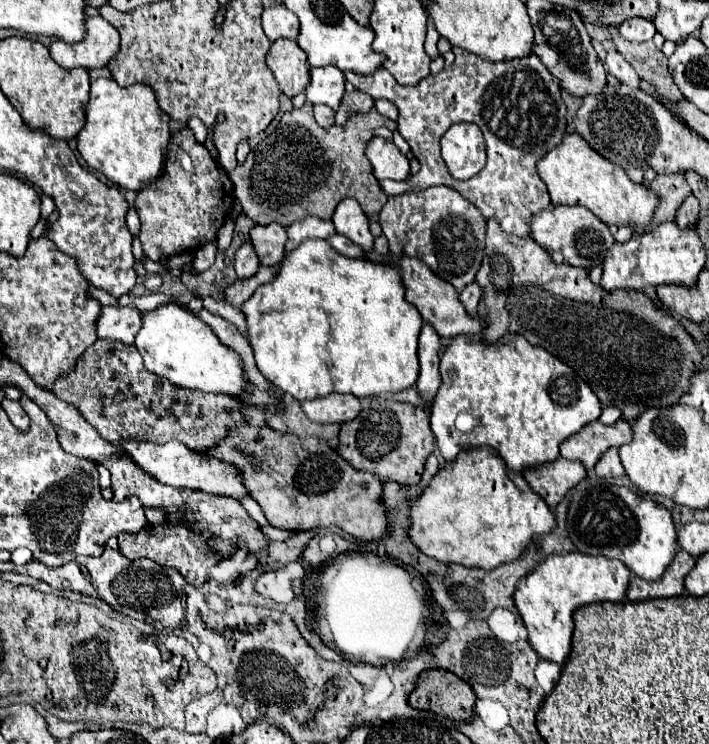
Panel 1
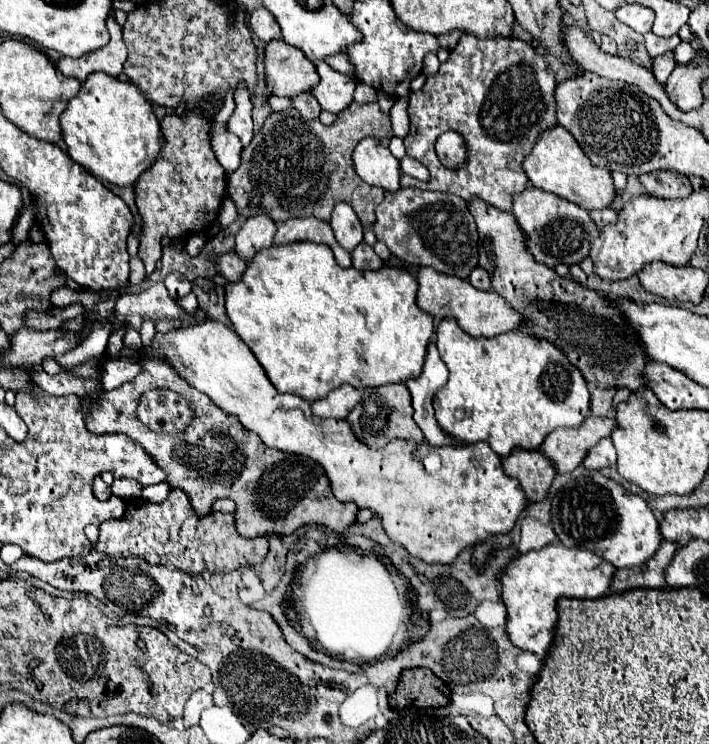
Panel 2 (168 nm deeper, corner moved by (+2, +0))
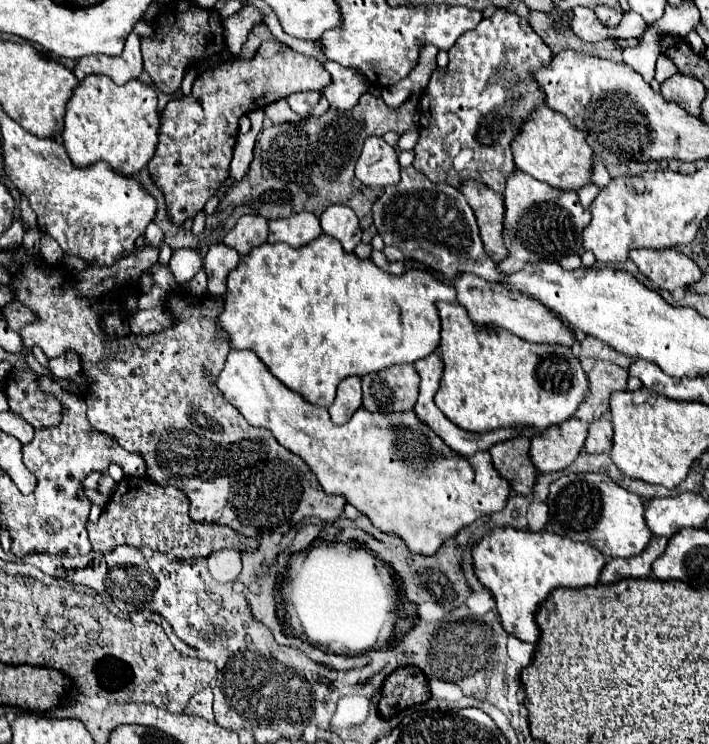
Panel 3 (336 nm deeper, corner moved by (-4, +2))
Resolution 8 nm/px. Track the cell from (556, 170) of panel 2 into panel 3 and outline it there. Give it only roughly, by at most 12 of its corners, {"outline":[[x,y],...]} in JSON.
{"outline":[[546,105],[520,125],[520,171],[562,191],[590,183],[584,133]]}

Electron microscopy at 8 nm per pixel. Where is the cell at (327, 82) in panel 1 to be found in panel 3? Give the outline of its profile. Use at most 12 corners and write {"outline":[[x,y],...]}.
{"outline":[[326,61],[330,107],[348,111],[370,87],[356,69]]}

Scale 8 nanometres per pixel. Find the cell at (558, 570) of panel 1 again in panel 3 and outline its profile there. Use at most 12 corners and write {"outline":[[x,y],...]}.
{"outline":[[492,529],[474,575],[536,645],[538,603],[596,585],[606,557],[550,531]]}

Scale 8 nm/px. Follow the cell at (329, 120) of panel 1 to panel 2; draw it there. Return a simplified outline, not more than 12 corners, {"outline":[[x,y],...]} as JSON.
{"outline":[[310,93],[294,97],[294,107],[306,119],[322,111]]}

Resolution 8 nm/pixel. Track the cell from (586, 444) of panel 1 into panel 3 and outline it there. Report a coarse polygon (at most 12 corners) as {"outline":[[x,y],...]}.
{"outline":[[568,419],[530,437],[538,473],[566,469],[584,447],[588,423]]}

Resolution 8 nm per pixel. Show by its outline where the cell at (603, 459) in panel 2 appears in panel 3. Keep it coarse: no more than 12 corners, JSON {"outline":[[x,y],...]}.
{"outline":[[596,419],[588,427],[584,449],[604,453],[612,447],[612,421]]}

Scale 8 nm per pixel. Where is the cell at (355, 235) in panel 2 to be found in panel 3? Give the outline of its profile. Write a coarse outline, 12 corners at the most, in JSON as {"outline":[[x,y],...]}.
{"outline":[[344,205],[328,207],[320,227],[336,237],[344,251],[354,251],[362,229],[354,211]]}

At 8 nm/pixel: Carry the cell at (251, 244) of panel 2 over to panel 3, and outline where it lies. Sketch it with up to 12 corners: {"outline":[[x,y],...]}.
{"outline":[[242,215],[224,243],[246,255],[268,237],[262,215]]}

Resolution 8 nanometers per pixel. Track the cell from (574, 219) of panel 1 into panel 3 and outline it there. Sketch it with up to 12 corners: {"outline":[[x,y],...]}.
{"outline":[[514,169],[500,271],[580,253],[590,211]]}

